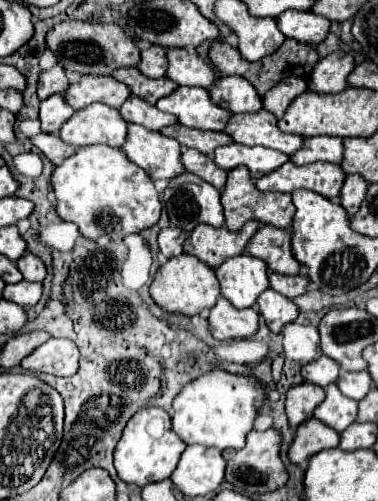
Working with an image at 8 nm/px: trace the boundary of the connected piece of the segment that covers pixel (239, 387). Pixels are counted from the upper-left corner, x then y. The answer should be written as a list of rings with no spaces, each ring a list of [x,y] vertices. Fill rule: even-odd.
[[[214,368],[208,374],[202,374],[196,380],[192,380],[178,394],[178,400],[174,400],[172,406],[172,430],[176,430],[176,434],[186,444],[216,446],[218,450],[240,450],[244,446],[246,434],[254,428],[254,420],[258,416],[258,410],[264,406],[266,398],[266,388],[260,382],[260,378],[230,374],[220,368]]]

